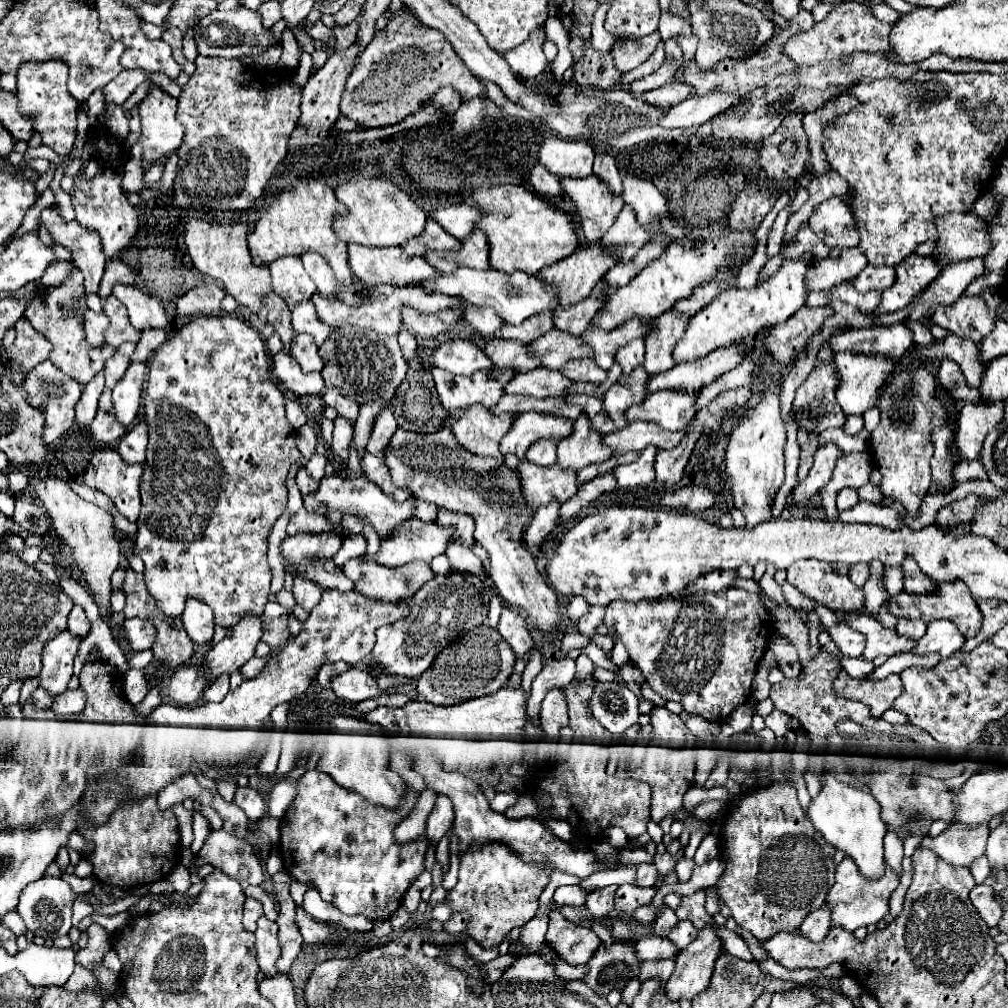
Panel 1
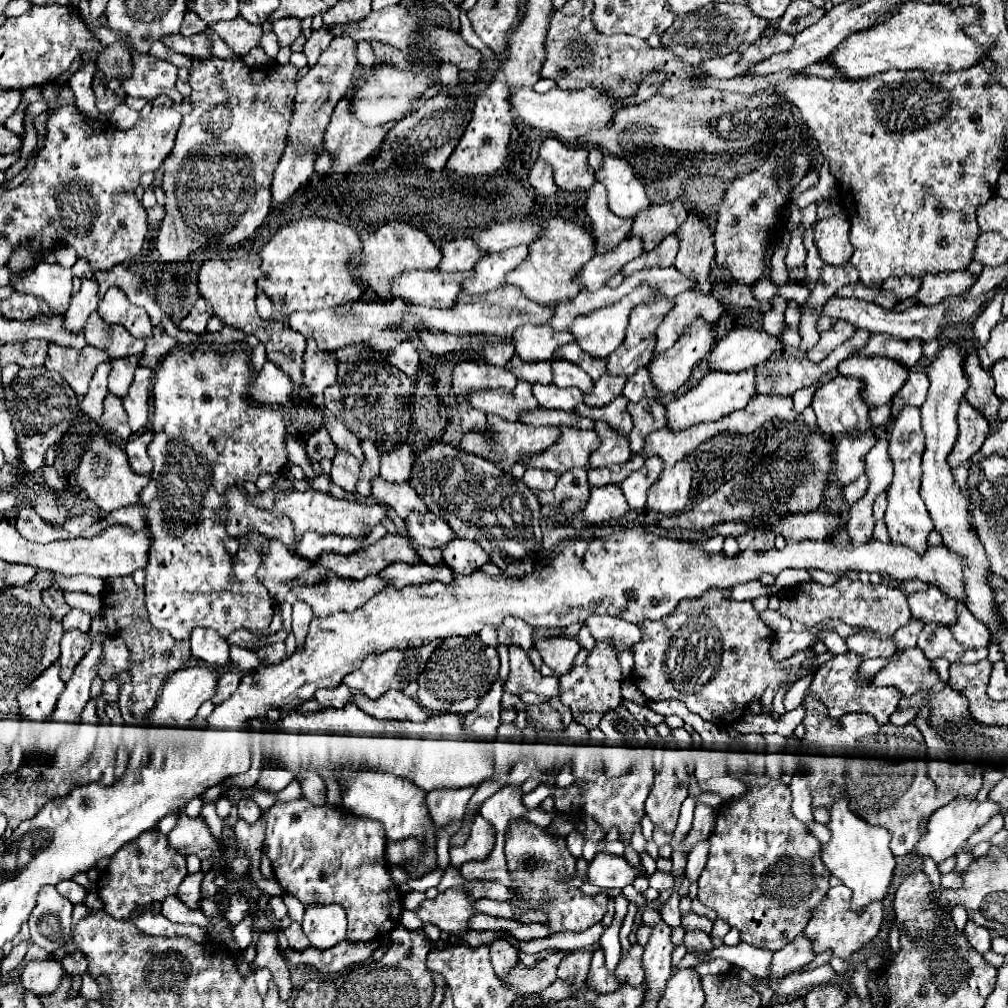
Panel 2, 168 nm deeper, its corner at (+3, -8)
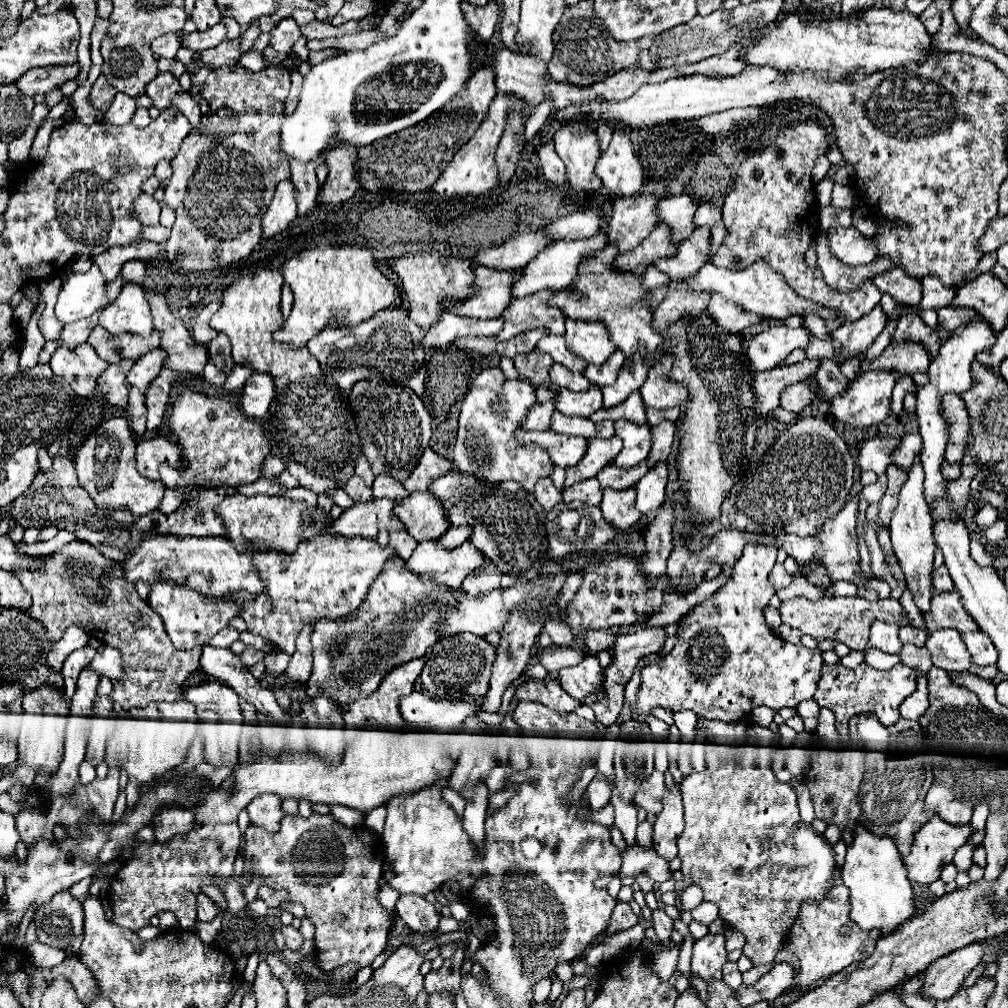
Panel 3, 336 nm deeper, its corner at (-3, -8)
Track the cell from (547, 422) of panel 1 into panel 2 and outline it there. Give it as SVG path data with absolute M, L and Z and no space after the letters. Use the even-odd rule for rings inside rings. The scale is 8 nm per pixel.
M561 427L561 439L551 451L543 451L543 455L533 455L523 461L531 463L531 467L541 467L553 471L555 475L563 475L573 467L587 467L589 457L595 449L599 449L601 439L595 431L581 431L573 427Z

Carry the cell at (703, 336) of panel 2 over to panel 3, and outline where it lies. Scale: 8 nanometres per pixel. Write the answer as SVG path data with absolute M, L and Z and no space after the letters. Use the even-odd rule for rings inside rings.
M663 355L651 369L649 377L639 389L643 395L645 405L657 407L657 409L667 409L683 403L689 397L689 391L685 383L675 383L671 377L675 363L675 355Z

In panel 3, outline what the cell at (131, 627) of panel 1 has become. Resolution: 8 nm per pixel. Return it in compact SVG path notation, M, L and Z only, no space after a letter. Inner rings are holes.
M101 645L97 649L95 659L91 661L91 667L99 673L109 677L111 681L121 681L123 679L123 667L121 667L121 651L109 645Z

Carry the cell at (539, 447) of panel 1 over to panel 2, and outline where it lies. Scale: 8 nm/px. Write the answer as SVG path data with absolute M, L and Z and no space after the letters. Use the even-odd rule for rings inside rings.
M529 467L523 475L523 481L525 485L531 489L531 491L551 491L557 483L557 477L551 475L549 471L543 471L543 469L535 469L535 467Z

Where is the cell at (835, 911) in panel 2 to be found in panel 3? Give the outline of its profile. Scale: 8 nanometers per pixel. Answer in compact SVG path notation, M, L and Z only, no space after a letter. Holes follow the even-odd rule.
M845 885L833 887L827 893L827 897L817 905L803 903L801 913L787 937L787 949L797 953L799 957L799 969L797 969L793 987L811 989L819 981L825 981L831 975L845 969L847 965L863 961L873 953L873 947L879 937L881 937L881 931L861 931L849 919L849 889ZM805 983L809 985L803 987Z

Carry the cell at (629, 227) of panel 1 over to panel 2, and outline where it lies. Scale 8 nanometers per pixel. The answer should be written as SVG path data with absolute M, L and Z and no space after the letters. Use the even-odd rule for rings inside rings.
M679 199L661 205L649 205L635 217L631 235L641 237L645 251L651 251L667 235L673 235L685 217L687 209L683 203L679 203Z

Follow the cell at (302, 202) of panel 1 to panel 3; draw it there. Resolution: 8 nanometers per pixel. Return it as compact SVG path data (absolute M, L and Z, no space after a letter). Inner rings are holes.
M343 243L317 245L285 259L279 265L279 271L293 291L293 311L283 319L273 337L297 347L305 345L313 335L331 325L333 317L347 319L347 327L355 327L377 311L391 307L395 301L393 283L377 269L371 251L365 247Z

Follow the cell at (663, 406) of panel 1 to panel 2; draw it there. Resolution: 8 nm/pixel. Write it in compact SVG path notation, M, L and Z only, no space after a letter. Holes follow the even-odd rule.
M711 371L707 377L699 381L697 387L687 391L685 395L679 395L671 403L667 403L667 427L673 431L687 429L699 421L719 421L721 417L745 409L747 403L757 395L755 389L755 371L739 371L739 373L723 373L723 371Z

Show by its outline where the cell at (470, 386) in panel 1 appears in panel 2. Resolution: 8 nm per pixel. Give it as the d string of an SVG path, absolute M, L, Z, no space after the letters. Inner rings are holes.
M519 381L515 391L477 391L471 395L471 405L483 413L499 415L507 421L517 421L521 413L539 407L531 393L531 385Z

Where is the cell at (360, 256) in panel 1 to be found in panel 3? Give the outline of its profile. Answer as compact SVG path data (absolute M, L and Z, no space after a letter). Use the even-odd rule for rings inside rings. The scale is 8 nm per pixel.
M475 267L473 271L477 275L477 295L461 303L461 307L451 307L451 313L477 319L495 319L513 299L513 271L495 271L487 267Z

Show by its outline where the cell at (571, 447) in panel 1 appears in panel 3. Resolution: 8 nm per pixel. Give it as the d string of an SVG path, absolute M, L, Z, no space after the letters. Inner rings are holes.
M615 421L615 435L621 437L623 449L613 459L613 465L619 467L635 467L637 463L645 461L651 449L651 433L649 425L635 425L629 421Z

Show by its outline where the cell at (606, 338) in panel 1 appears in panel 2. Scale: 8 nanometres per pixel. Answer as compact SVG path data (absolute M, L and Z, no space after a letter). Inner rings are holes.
M655 297L653 303L643 303L633 309L625 341L609 355L609 375L633 375L637 369L649 365L657 341L655 331L671 309L673 301L663 297Z

